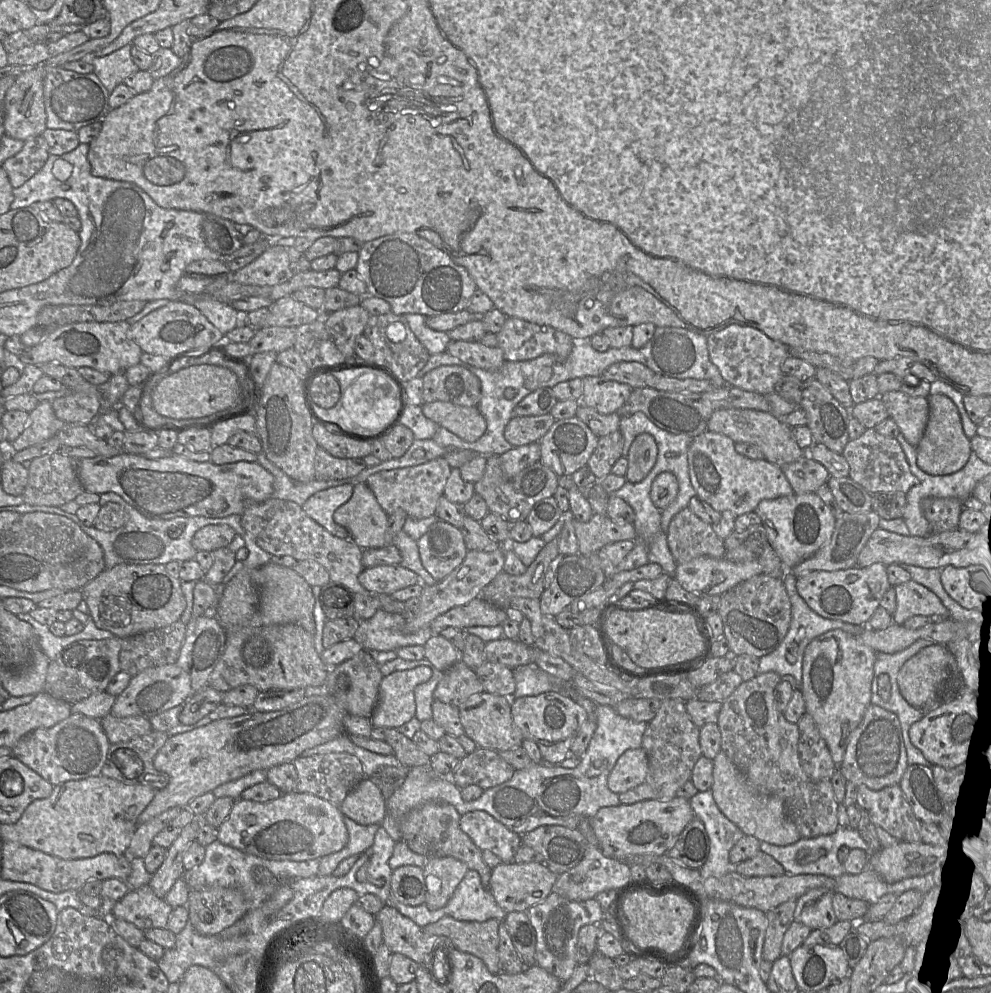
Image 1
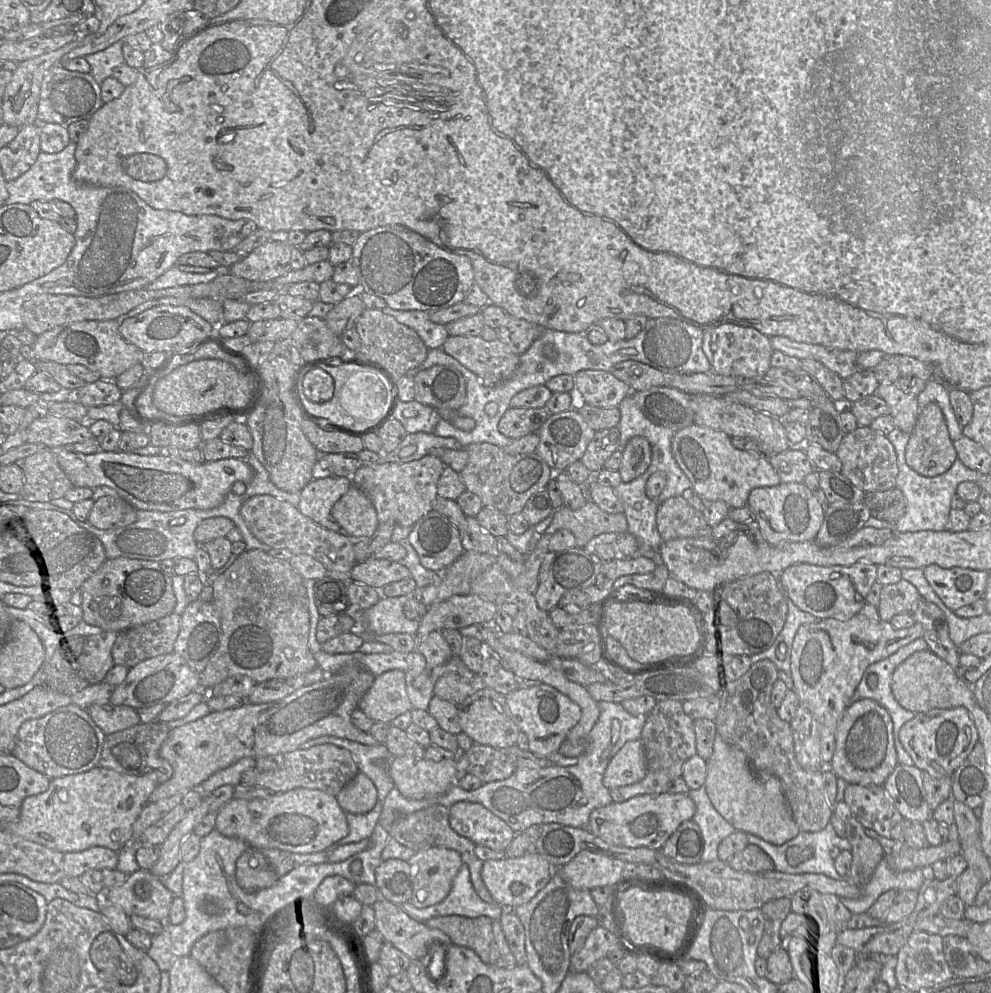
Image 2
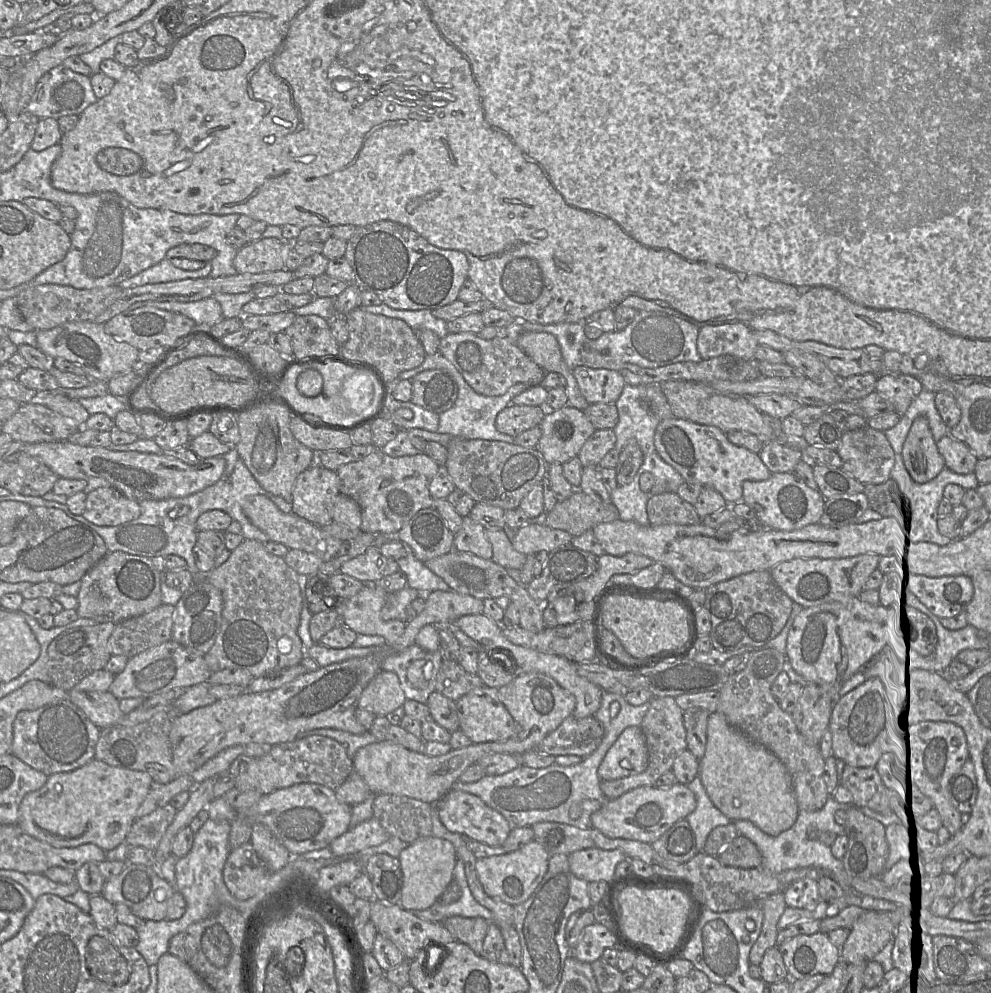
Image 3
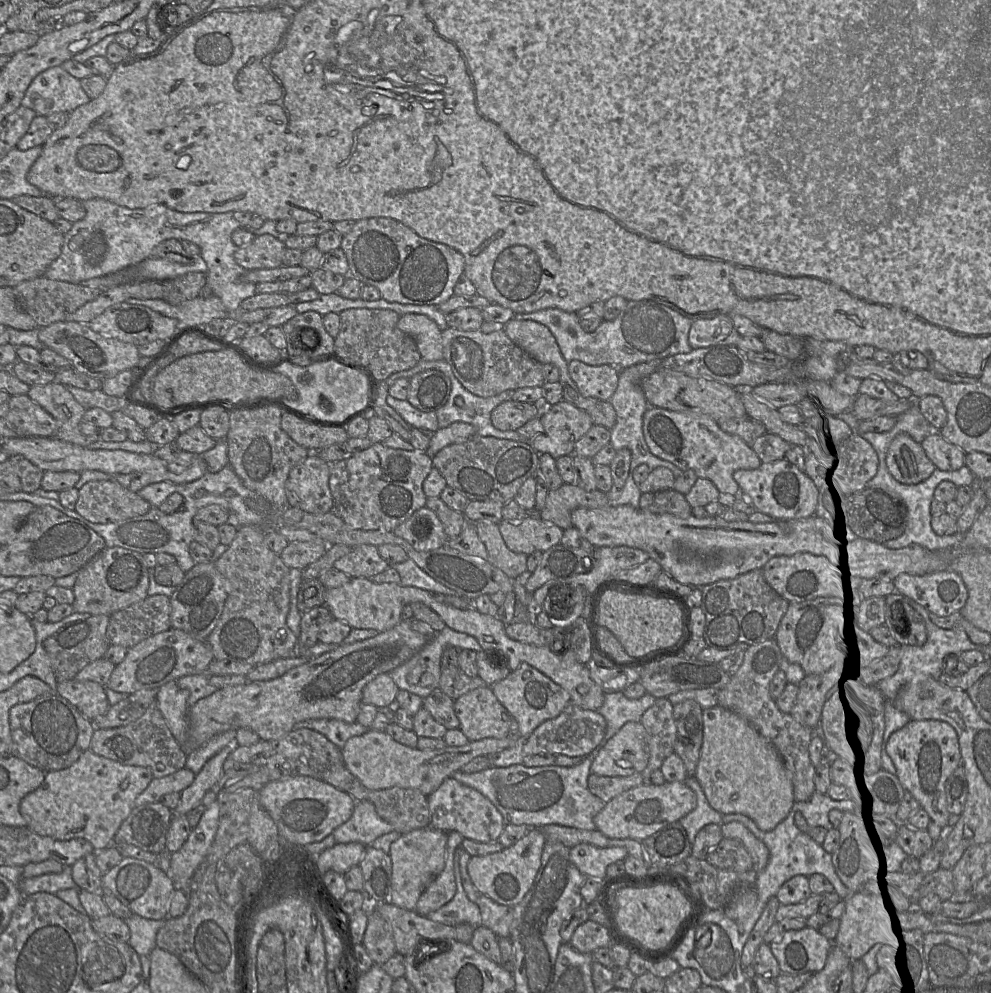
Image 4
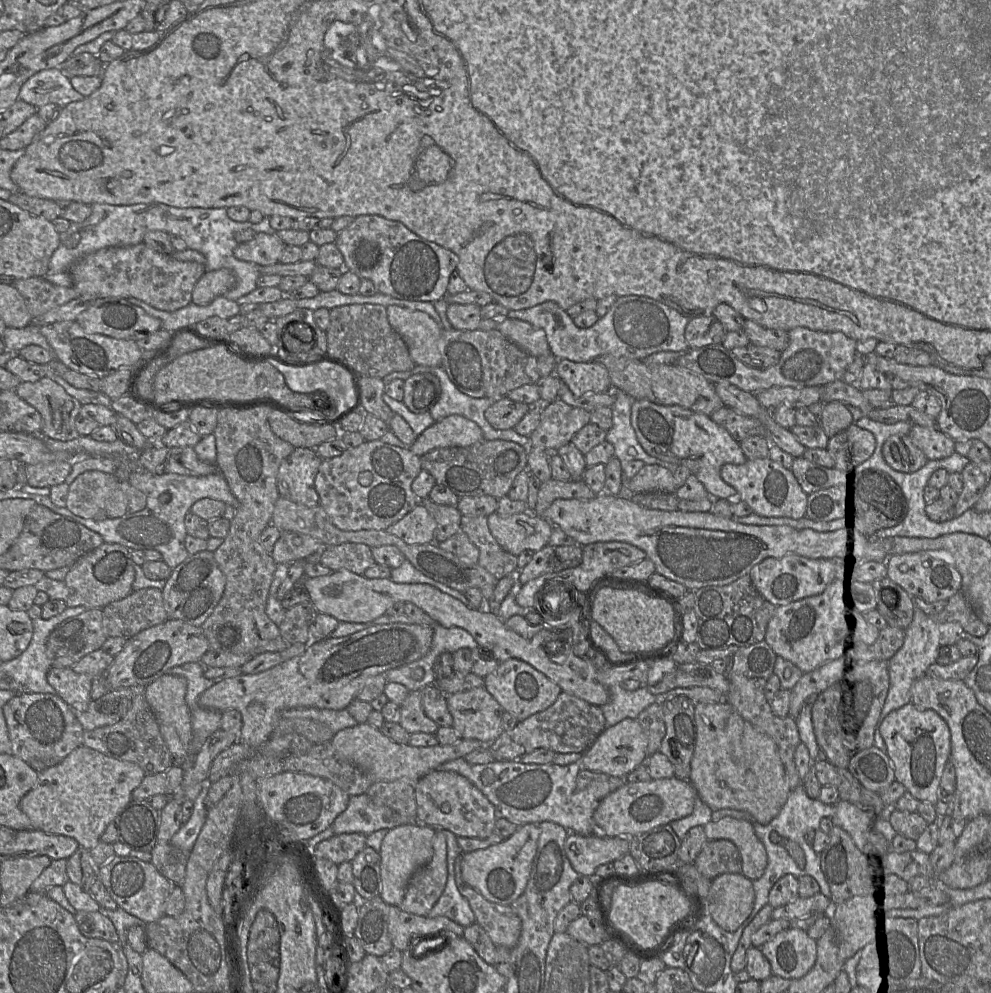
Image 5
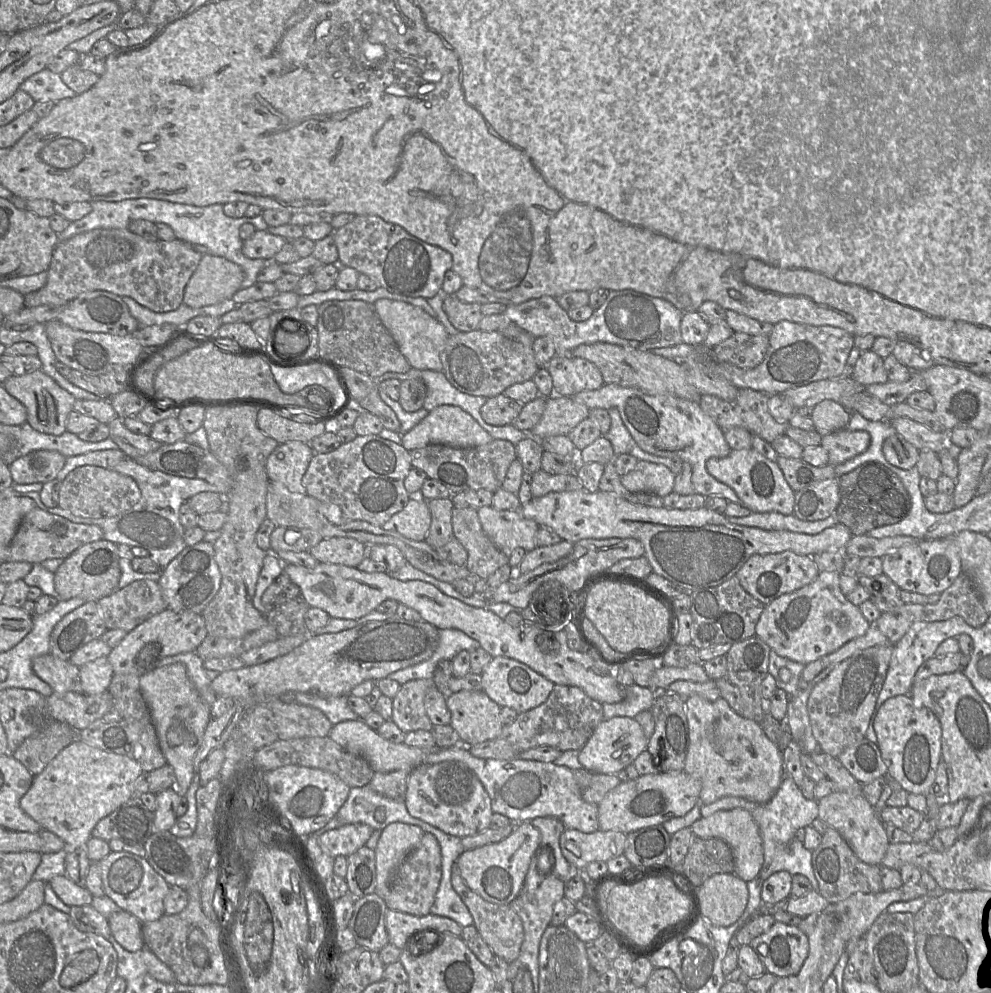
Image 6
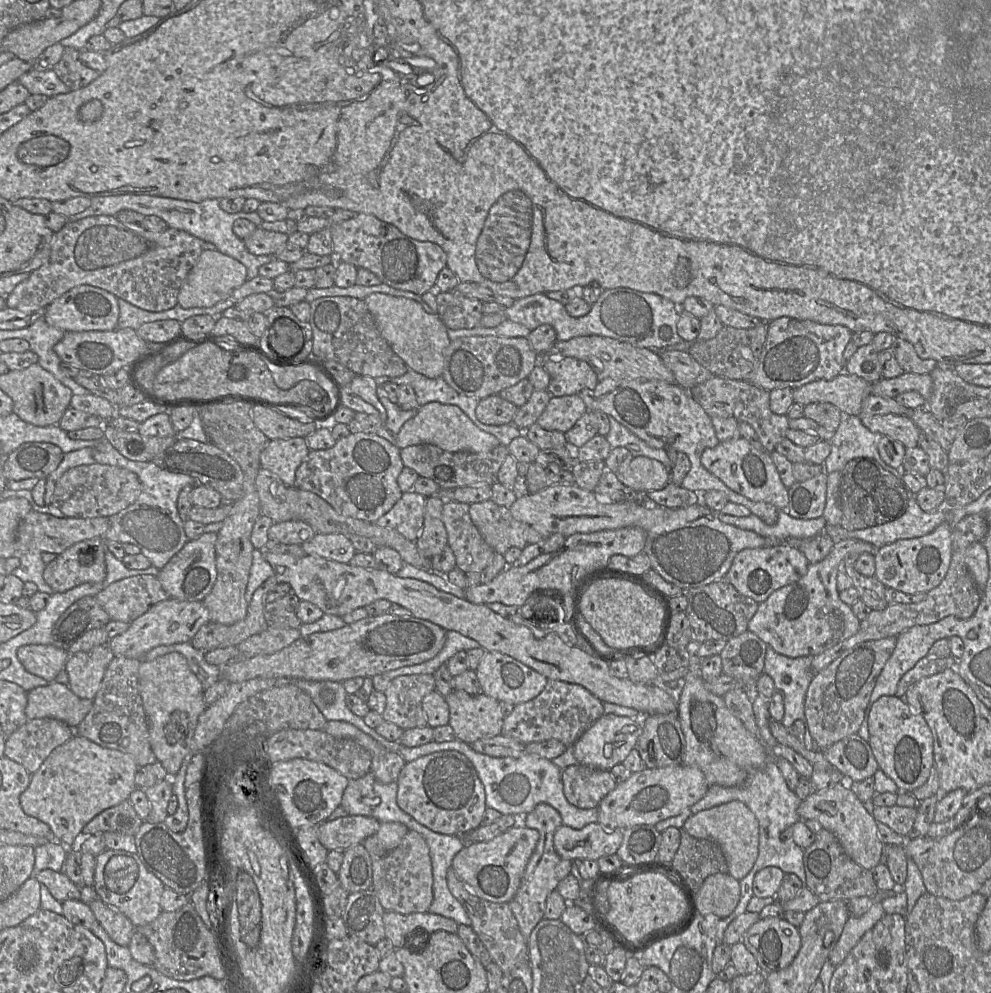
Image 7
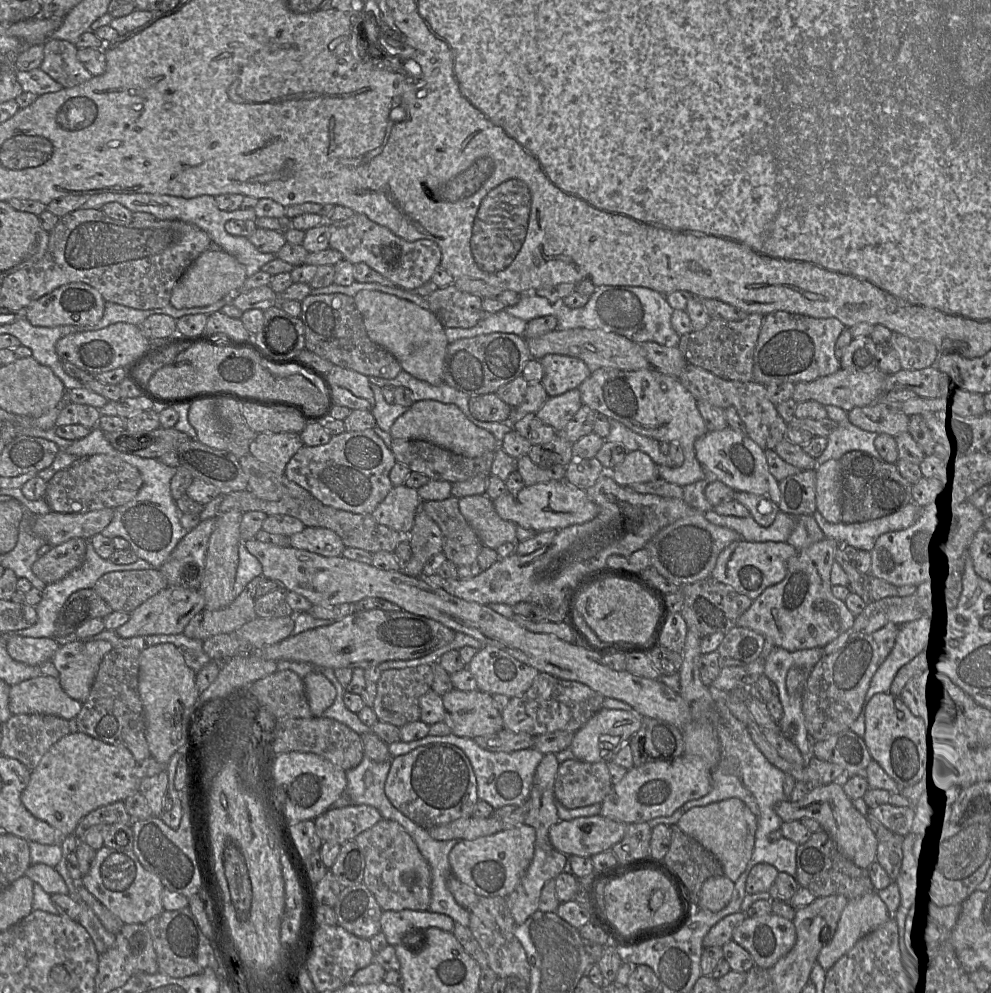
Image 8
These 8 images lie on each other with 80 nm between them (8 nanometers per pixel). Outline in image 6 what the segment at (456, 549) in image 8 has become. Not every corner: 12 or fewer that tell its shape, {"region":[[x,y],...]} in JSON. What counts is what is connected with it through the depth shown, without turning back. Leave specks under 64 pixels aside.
{"region":[[454,507],[465,566],[487,579],[509,557],[484,533],[477,510]]}

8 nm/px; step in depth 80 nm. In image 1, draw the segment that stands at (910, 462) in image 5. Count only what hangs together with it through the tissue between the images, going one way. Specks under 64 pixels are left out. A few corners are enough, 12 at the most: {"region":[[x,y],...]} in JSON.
{"region":[[928,397],[915,447],[930,476],[962,469],[971,455],[954,402]]}

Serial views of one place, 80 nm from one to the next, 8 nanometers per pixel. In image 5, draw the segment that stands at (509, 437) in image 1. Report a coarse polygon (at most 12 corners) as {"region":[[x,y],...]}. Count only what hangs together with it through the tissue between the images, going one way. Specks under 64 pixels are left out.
{"region":[[504,396],[484,415],[495,429],[514,429],[530,408]]}

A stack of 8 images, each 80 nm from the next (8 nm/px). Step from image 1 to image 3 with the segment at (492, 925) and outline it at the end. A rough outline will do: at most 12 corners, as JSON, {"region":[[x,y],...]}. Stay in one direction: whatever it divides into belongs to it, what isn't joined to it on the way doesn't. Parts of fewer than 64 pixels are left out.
{"region":[[451,916],[442,925],[456,941],[481,954],[489,922]]}

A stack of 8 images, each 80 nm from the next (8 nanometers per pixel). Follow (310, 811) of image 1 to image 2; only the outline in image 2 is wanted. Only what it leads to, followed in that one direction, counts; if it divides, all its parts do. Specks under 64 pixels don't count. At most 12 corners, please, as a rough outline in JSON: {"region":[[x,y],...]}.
{"region":[[302,787],[233,798],[215,815],[251,848],[331,852],[349,832],[335,796]]}

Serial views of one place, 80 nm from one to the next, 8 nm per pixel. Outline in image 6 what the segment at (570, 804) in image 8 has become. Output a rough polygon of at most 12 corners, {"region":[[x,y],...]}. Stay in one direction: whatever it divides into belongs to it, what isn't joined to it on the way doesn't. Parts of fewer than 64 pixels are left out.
{"region":[[581,767],[574,778],[582,798],[599,804],[621,782],[616,774]]}

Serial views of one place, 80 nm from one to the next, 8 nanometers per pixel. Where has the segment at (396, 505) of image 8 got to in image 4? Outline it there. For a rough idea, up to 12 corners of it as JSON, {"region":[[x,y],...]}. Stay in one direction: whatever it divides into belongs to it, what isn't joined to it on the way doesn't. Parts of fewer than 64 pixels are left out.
{"region":[[422,507],[393,529],[418,551],[447,544],[442,522]]}

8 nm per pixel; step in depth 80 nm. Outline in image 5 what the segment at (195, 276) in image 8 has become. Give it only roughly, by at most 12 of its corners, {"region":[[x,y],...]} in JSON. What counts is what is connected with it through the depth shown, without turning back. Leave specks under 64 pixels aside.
{"region":[[229,269],[206,271],[191,302],[206,306],[235,284]]}

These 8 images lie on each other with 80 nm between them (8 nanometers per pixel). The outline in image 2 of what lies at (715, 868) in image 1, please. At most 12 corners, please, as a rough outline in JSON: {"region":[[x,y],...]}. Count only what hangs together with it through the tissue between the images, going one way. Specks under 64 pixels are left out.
{"region":[[705,786],[690,790],[693,821],[704,838],[701,861],[718,859],[736,829],[713,806]]}

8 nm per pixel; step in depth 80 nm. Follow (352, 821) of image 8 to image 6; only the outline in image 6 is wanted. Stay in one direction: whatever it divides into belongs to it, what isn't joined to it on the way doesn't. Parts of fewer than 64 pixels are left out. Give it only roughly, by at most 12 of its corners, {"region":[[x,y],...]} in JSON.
{"region":[[343,824],[319,837],[333,858],[348,857],[366,845],[374,829]]}

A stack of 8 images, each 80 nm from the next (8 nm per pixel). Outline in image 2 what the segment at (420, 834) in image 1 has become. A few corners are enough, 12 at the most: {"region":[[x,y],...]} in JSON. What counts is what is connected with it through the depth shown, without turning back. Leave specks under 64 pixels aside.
{"region":[[428,807],[433,845],[455,850],[479,897],[496,904],[483,881],[476,844],[450,826],[449,808]]}

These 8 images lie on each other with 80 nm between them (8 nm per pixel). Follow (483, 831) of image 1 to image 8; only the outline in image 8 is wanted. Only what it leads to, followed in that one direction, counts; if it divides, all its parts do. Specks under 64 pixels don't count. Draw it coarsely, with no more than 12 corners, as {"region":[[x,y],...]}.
{"region":[[451,743],[393,757],[385,794],[426,829],[473,816],[471,762]]}

